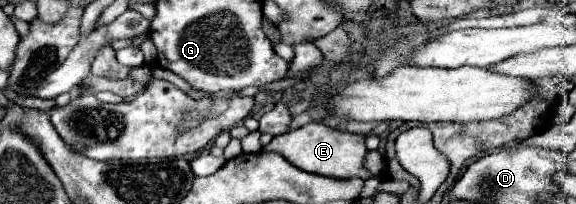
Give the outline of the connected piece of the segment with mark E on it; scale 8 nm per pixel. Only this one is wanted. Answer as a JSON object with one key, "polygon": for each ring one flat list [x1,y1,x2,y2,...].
{"polygon":[[312,122,312,124,306,124,306,126,296,128,292,132,286,132,282,136,274,136,274,140,266,148,262,148,262,152,278,152,290,164,298,166,300,170,322,174,322,176,332,176,332,178,358,176,362,180,374,178,370,174,370,170,364,168,364,158,368,154,368,148,364,144,364,136,336,130,336,128,330,128,326,124]]}

